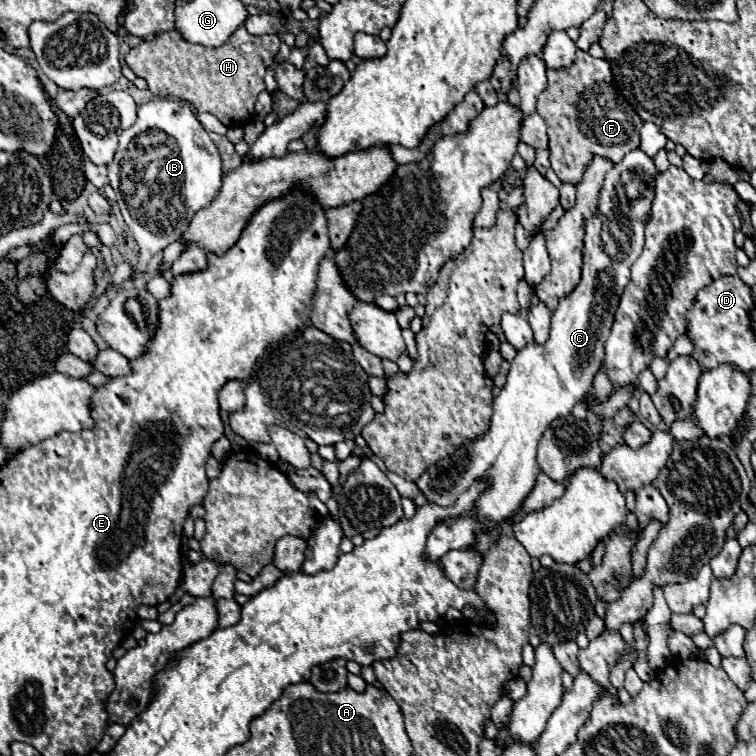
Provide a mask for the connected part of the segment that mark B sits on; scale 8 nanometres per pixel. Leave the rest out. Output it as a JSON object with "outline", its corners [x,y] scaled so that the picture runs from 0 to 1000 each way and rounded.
{"outline":[[[206,127],[183,140],[183,156],[172,169],[159,177],[156,198],[143,225],[146,246],[153,254],[161,286],[185,325],[185,347],[190,349],[196,349],[201,336],[217,331],[225,320],[238,315],[243,302],[249,302],[254,286],[265,275],[280,270],[294,243],[291,204],[275,175],[259,159],[254,140],[243,132],[228,132],[217,127]]]}

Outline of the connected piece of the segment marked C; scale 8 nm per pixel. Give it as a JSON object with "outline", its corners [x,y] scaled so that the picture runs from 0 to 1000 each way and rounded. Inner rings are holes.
{"outline":[[[844,198],[833,201],[833,206],[804,228],[802,243],[794,254],[791,283],[775,294],[770,370],[749,394],[741,397],[738,407],[733,410],[725,450],[720,455],[693,458],[675,479],[669,511],[651,532],[653,545],[646,569],[638,577],[619,582],[598,603],[566,616],[563,624],[550,635],[556,651],[569,667],[598,669],[603,667],[606,656],[630,635],[640,635],[648,643],[635,651],[624,675],[614,683],[635,683],[643,698],[648,690],[667,696],[709,643],[709,630],[714,624],[709,611],[709,587],[722,563],[738,550],[751,550],[759,534],[767,532],[780,516],[783,500],[799,476],[799,455],[812,426],[810,413],[815,413],[823,384],[833,370],[833,352],[844,344],[852,328],[852,291],[833,286],[833,278],[820,280],[817,272],[815,246],[820,243],[825,228],[857,228],[857,233],[868,233],[862,212]],[[817,288],[823,288],[820,294],[825,302],[820,307],[804,307],[804,296],[817,296]],[[796,360],[810,368],[807,381],[796,373]]]}

